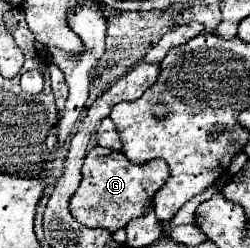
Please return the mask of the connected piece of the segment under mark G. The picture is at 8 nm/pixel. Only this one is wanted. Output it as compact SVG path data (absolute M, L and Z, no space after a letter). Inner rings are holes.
M95 146L87 152L83 162L83 180L77 192L71 196L71 214L87 228L107 228L115 232L125 228L133 218L139 218L147 210L147 202L163 188L169 178L169 168L163 160L151 160L145 164L131 164L127 156L117 150Z

